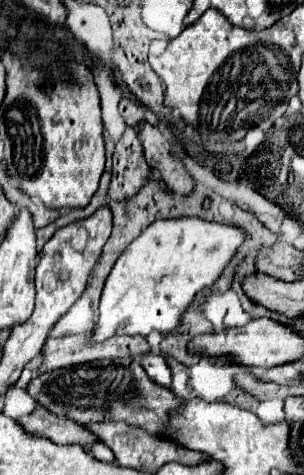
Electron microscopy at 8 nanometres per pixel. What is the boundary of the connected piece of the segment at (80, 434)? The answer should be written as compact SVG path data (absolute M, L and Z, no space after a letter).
M39 407L29 415L23 415L17 419L17 423L27 431L33 433L37 437L45 437L57 445L65 445L65 443L77 443L83 447L91 447L97 443L97 439L93 437L91 431L87 431L83 425L71 421L71 419L63 419L63 417L55 417L53 413L49 413L47 409Z

